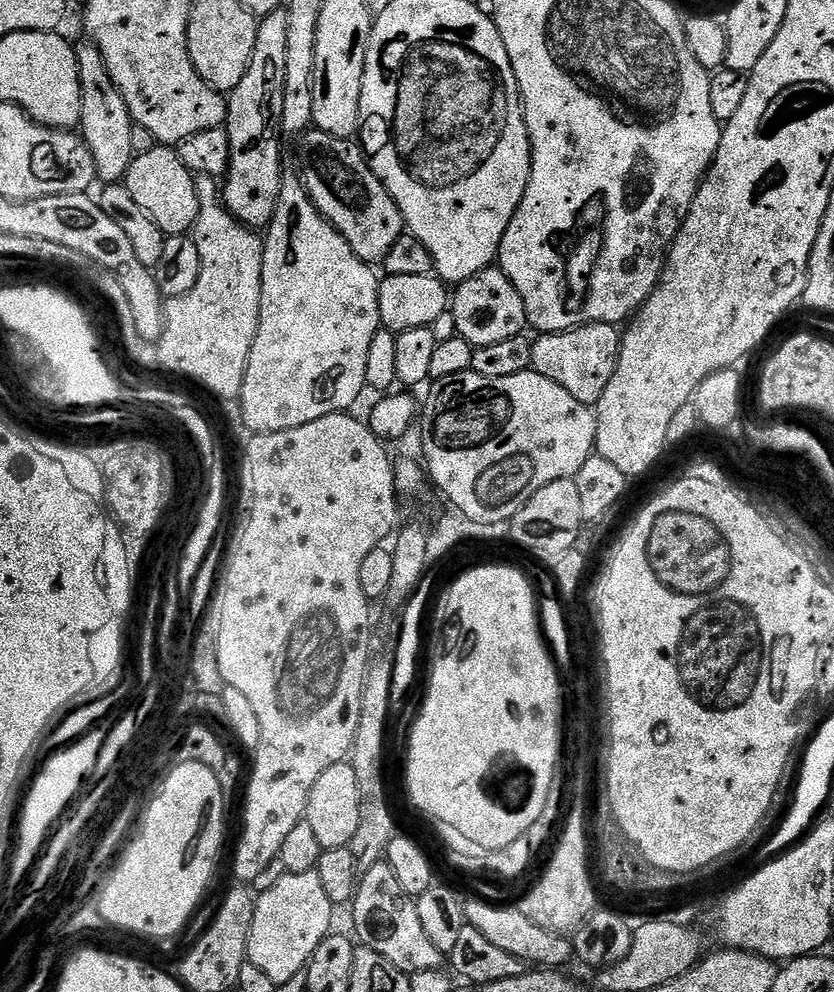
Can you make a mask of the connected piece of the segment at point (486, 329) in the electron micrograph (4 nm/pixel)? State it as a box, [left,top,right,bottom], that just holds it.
[451,266,527,348]

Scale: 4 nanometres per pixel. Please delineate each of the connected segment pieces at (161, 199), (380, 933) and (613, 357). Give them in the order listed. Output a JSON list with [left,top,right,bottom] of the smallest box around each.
[[122,146,200,237],[350,860,446,974],[531,324,622,406]]

